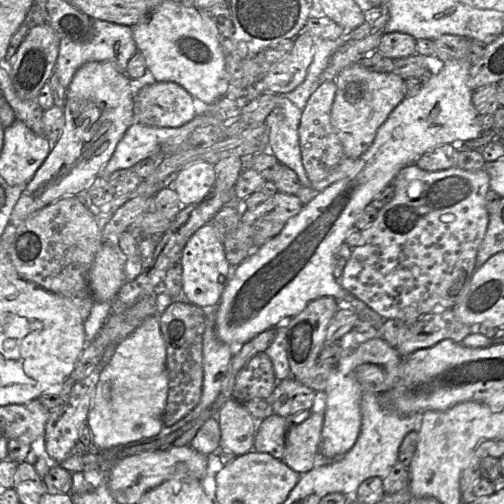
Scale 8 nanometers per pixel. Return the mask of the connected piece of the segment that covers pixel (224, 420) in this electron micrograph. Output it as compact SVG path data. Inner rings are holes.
M229 398L218 411L220 446L231 450L236 456L254 450L258 421L261 420L254 419L244 403Z

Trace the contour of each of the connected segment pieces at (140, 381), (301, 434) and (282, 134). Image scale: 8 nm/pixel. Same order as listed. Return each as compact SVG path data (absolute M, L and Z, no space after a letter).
M159 316L145 319L137 329L120 341L100 373L87 423L92 431L96 451L157 436L164 424L162 416L168 395L166 347L160 330Z
M316 392L311 415L302 423L288 429L283 462L303 474L315 465L318 442L324 422L324 392Z
M280 97L265 123L269 129L269 151L292 169L303 186L311 186L302 163L298 128L302 110L286 97Z

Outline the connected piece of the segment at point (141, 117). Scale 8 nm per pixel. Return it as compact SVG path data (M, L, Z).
M158 82L136 89L134 123L154 127L180 127L195 116L193 96L176 82Z

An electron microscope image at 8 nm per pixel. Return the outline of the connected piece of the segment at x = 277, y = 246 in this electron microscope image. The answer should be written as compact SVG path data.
M454 59L444 62L438 74L432 75L419 92L412 97L405 97L389 114L378 128L371 146L355 160L349 174L324 190L303 205L301 211L287 221L279 234L263 245L256 247L251 254L237 265L230 279L227 280L221 298L214 308L215 330L218 338L234 350L259 333L276 328L287 319L299 314L313 300L320 297L333 297L340 308L353 309L360 320L369 321L380 329L385 319L345 290L333 275L333 257L344 243L349 230L362 210L386 186L393 183L398 172L415 162L427 151L444 144L456 145L476 139L483 132L478 121L478 113L472 103L473 90L468 86L468 73L471 62Z

